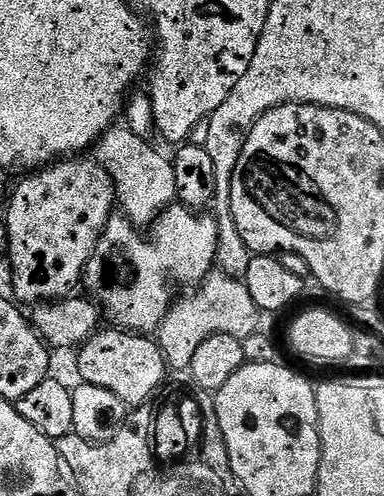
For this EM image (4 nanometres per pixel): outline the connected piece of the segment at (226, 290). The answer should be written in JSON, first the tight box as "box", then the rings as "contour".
{"box":[158,270,262,371],"contour":[[[221,270],[211,272],[192,292],[184,298],[179,297],[174,304],[171,305],[169,314],[162,320],[162,324],[158,331],[158,345],[162,350],[162,354],[166,359],[166,363],[171,371],[182,370],[187,371],[192,362],[193,355],[196,354],[197,347],[210,338],[213,334],[230,334],[238,339],[246,339],[254,332],[259,331],[260,319],[262,313],[259,311],[252,296],[248,294],[245,283],[237,277],[229,276]]]}

